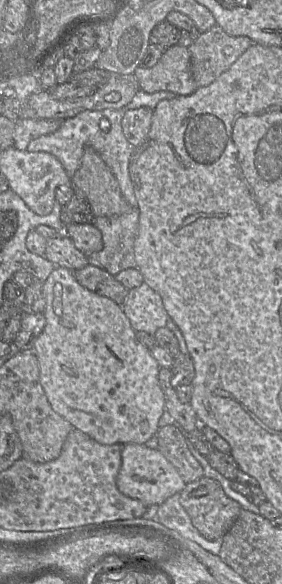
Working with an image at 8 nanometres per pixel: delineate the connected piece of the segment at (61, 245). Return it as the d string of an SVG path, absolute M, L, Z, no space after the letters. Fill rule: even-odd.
M64 232L46 240L44 256L56 267L65 267L76 271L89 264L88 257L75 247L71 238Z

